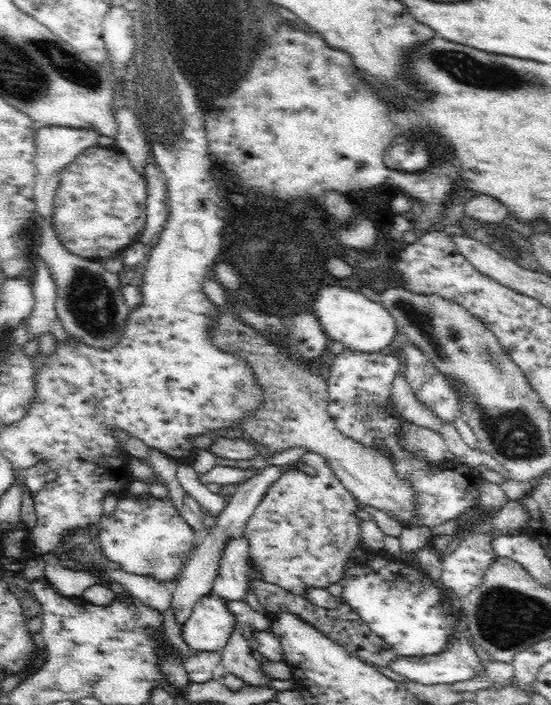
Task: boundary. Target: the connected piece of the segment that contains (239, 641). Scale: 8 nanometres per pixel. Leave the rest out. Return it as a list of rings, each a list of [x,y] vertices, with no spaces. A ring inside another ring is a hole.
[[[236,622],[232,636],[228,636],[224,648],[218,650],[221,655],[222,671],[234,674],[250,686],[272,686],[272,678],[261,668],[250,643],[242,635],[242,624]]]

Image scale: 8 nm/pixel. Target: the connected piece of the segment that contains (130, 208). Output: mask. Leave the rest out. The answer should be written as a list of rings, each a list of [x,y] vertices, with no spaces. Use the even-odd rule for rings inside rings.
[[[93,145],[78,154],[57,174],[60,184],[52,200],[51,228],[65,250],[85,259],[116,255],[137,237],[146,224],[147,182],[126,155],[116,148]]]

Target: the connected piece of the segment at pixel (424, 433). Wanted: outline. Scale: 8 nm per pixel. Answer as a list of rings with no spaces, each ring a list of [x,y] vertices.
[[[405,419],[400,422],[398,443],[426,461],[440,463],[454,458],[448,445],[437,432]]]

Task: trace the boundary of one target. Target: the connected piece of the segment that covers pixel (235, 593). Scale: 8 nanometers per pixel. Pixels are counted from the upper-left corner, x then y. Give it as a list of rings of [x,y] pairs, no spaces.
[[[242,536],[228,540],[218,566],[213,595],[220,596],[226,601],[244,601],[247,598],[249,554],[248,539]]]

